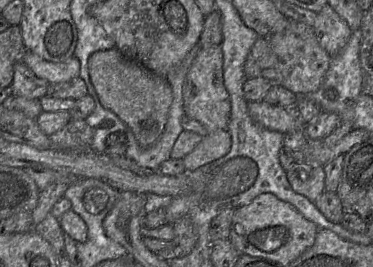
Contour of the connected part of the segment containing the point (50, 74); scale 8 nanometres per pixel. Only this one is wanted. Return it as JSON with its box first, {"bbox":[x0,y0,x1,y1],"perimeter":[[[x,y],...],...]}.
{"bbox":[23,50,80,83],"perimeter":[[[26,50],[23,61],[37,77],[48,83],[66,82],[80,74],[80,61],[75,56],[63,62],[51,62]]]}

